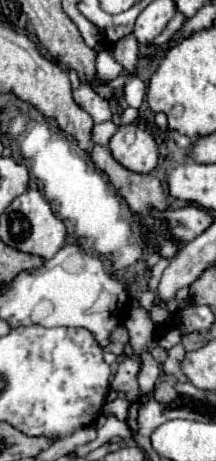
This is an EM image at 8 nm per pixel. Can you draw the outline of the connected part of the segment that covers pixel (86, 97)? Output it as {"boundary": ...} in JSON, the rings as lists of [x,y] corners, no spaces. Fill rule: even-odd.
{"boundary":[[[81,79],[81,85],[73,89],[73,99],[81,109],[85,109],[91,115],[95,124],[112,120],[113,113],[109,101],[97,93],[93,83]]]}

